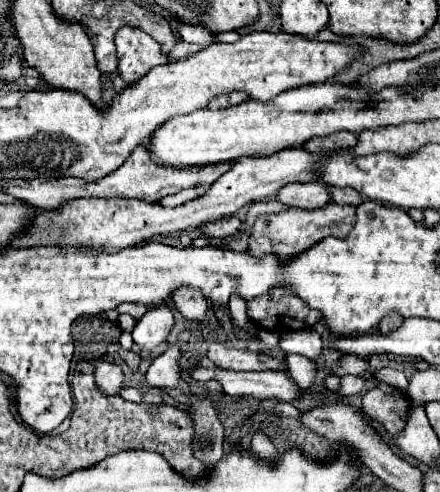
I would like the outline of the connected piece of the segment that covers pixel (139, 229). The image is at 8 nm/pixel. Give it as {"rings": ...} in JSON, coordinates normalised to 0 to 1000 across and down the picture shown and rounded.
{"rings":[[[652,301],[648,309],[630,309],[607,321],[557,321],[539,325],[498,366],[480,374],[480,382],[448,407],[425,411],[402,423],[375,423],[366,415],[343,415],[325,407],[175,407],[170,415],[148,415],[116,431],[93,431],[80,443],[70,467],[43,484],[39,504],[66,500],[120,500],[143,496],[152,504],[170,504],[180,496],[202,500],[211,508],[266,512],[289,500],[307,500],[348,476],[407,472],[425,463],[448,463],[461,451],[484,451],[507,439],[534,435],[566,411],[607,407],[630,394],[648,374],[661,370],[720,370],[720,354],[711,337],[730,329],[725,313],[693,309],[689,301]]]}

